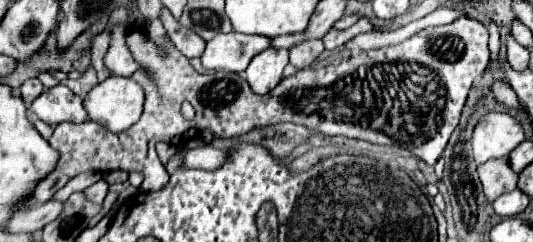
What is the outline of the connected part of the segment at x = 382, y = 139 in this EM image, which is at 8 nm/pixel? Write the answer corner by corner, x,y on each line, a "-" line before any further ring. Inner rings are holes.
460,17
454,23
444,25
444,31
442,31
442,27
426,27
420,33
416,33
414,37
410,37
398,45
362,51
360,55
352,55
348,61
342,61
340,65
328,65
328,67
318,67
318,69
312,69
312,67
300,69
292,77
282,79
270,93
256,95
256,93
252,93
250,85
246,83
246,79
242,75
236,75
230,71
214,71
208,75
200,75
198,71
192,69
188,59
180,51
174,49
172,43
168,43
168,51
170,51
168,57
160,57
160,53
152,45
152,41
148,41
148,35
142,33
142,29
138,29
138,27
130,29
126,41
128,41
132,55
154,73
154,81
148,79
148,75
144,71
138,71
132,75
134,81
144,85
144,91
146,91
146,103
144,103
144,113
142,113
140,121
122,133
98,129
98,125
94,121
86,121
80,125
76,125
76,123
56,125
54,133
50,137
50,145
60,153
60,161
58,161
56,169
36,187
36,193
34,193
36,203
44,203
46,199
52,199
52,195
58,189
62,189
72,177
76,177
78,173
89,171
101,171
102,173
113,170
128,173
141,172
144,175
141,191
160,191
168,185
168,173
166,173
164,165
160,163
160,159
156,157
154,145
158,141
164,141
170,145
178,145
178,143
184,145
192,137
200,135
200,129
206,129
206,127
212,129
216,137
238,137
238,135
244,135
256,127
268,127
268,125
276,125
282,121
290,121
290,123
308,125
308,129
312,129
316,133
324,133
324,135
344,135
344,137
364,139
364,141
378,143
378,145
404,147
412,155
422,159
426,165
434,165
440,159
444,147
448,145
452,131
458,125
460,111
466,103
466,97
468,97
468,91
470,91
474,79
484,73
484,69
488,65
488,57
490,57
488,55
488,31
486,31
486,27
474,19
-
184,101
190,101
192,107
196,109
196,117
190,121
182,117
182,103

